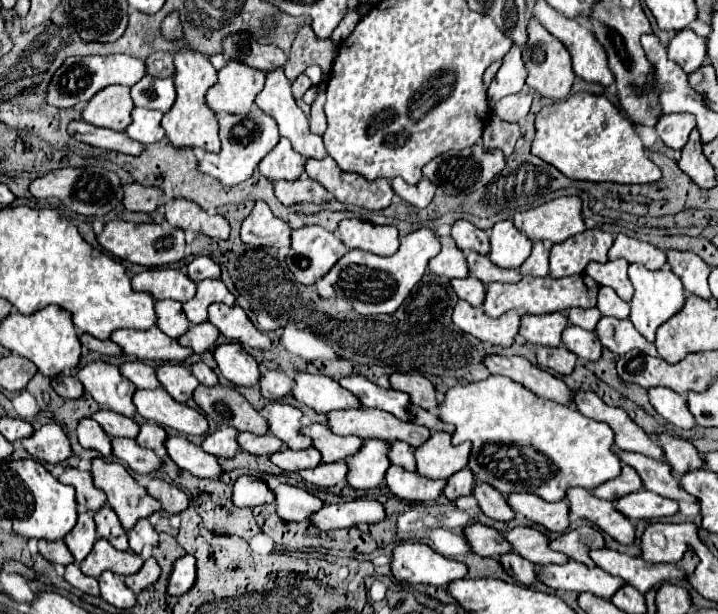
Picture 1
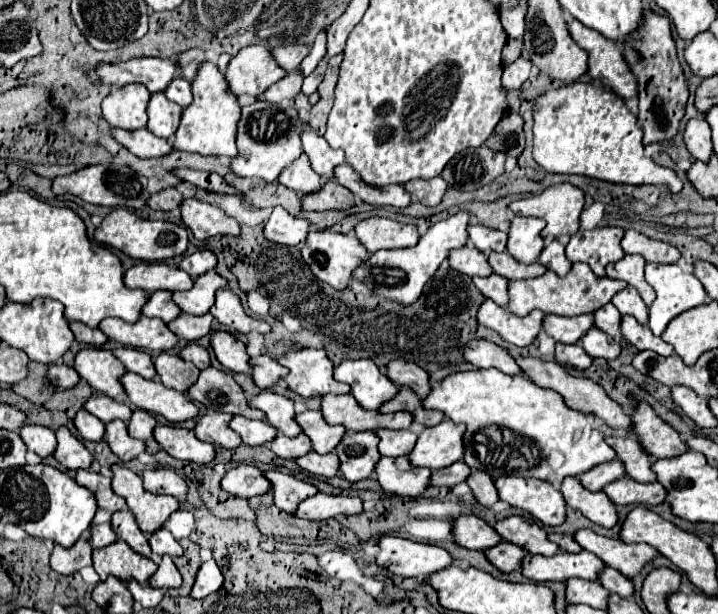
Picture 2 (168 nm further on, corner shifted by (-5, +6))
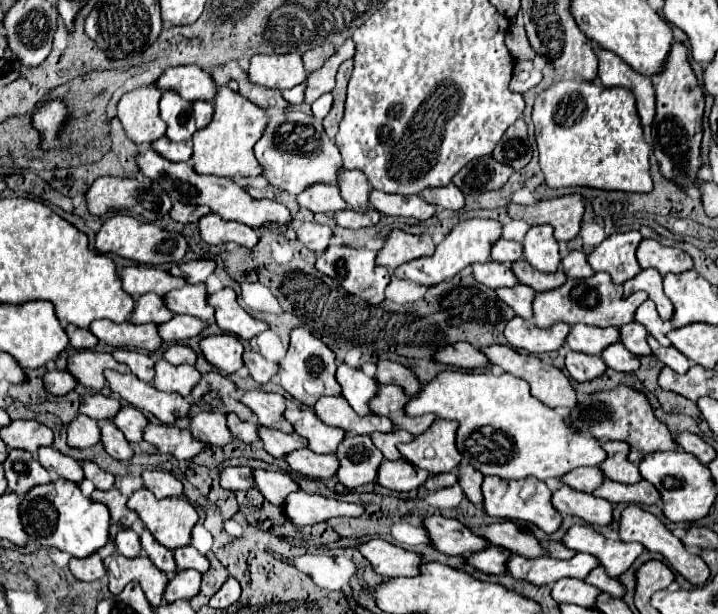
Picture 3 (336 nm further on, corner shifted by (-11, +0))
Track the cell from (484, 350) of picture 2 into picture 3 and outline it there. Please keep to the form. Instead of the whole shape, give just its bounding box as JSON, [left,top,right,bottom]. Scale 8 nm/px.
[435,343,491,371]

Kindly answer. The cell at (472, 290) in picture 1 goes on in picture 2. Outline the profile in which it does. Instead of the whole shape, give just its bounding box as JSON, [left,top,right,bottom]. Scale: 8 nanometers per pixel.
[473,275,509,307]

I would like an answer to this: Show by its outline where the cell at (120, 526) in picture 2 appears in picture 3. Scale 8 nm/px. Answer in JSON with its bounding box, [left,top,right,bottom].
[139,529,177,573]

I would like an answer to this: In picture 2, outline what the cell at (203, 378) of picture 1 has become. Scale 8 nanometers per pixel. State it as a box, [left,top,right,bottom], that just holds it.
[179,343,209,369]

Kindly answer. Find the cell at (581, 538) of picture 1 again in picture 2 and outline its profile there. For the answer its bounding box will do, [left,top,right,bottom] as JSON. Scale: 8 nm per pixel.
[549,533,581,553]

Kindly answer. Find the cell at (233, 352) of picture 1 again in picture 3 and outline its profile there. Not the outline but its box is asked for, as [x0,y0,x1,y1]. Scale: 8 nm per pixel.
[201,335,243,375]

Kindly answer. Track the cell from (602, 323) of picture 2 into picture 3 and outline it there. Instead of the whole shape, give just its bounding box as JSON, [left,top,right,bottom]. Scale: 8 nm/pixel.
[619,321,651,355]

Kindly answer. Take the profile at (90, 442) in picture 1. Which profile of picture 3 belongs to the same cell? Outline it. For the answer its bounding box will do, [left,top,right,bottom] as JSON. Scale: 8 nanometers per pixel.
[67,415,101,447]

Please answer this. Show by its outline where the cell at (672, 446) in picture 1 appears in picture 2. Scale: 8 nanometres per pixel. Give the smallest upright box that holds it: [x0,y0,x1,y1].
[629,399,687,457]

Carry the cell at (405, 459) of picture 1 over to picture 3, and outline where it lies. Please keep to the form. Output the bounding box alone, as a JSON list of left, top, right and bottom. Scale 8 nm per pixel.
[371,429,415,461]

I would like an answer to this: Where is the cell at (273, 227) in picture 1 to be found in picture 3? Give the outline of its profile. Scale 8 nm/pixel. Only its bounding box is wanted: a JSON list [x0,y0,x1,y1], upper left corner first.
[295,223,331,253]

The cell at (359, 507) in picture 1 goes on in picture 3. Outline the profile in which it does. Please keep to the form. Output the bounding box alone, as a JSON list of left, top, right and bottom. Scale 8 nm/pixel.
[283,491,365,525]

